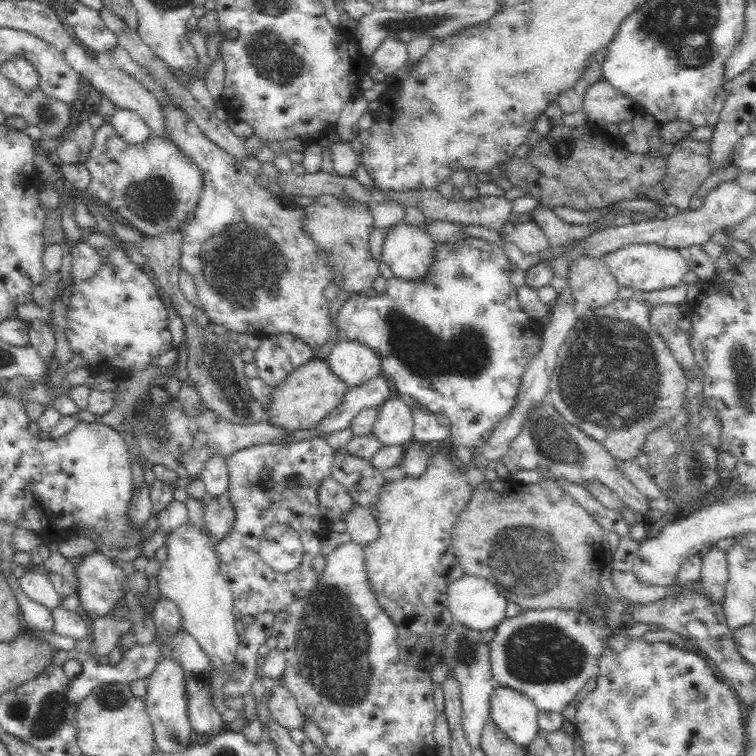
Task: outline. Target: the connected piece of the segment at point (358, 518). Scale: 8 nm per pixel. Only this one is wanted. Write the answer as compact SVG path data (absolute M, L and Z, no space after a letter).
M357 504L344 518L344 521L352 541L362 547L373 544L380 537L379 525L376 523L374 515L370 510L360 508Z

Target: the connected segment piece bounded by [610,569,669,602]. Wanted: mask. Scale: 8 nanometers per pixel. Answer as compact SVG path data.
M611 570L611 582L620 597L634 602L648 602L661 597L669 586L648 586L642 584L632 571Z

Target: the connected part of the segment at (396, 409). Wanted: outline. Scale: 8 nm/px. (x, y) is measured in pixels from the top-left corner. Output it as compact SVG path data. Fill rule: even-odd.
M395 395L380 406L372 434L380 438L384 445L407 445L413 441L414 426L414 410Z

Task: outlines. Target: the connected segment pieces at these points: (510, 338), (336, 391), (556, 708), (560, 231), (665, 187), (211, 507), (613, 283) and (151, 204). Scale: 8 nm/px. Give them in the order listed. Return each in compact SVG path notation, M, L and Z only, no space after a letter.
M474 237L468 240L466 248L462 248L460 252L452 252L447 248L439 248L439 246L436 246L436 249L438 249L438 262L432 266L434 276L432 276L430 284L427 282L424 284L416 282L414 284L409 280L393 276L387 280L384 290L381 293L377 292L376 296L369 296L368 293L362 292L352 295L340 303L335 310L335 321L342 328L345 338L358 340L380 353L380 358L383 360L382 369L386 370L395 393L410 395L421 405L426 406L432 414L445 415L450 419L454 444L463 444L467 448L476 450L482 444L483 434L494 431L496 426L499 426L500 422L504 421L504 418L507 418L514 409L517 392L521 384L520 376L527 367L527 362L531 359L534 351L538 348L540 338L538 333L541 325L520 310L516 290L510 286L507 279L511 271L508 257L500 246Z
M310 358L293 370L288 380L284 380L278 389L273 389L274 405L271 412L266 415L267 420L296 431L316 429L344 402L349 389L349 384L332 370L327 358Z
M570 608L521 609L516 616L506 617L495 628L489 644L489 661L493 681L496 685L512 688L525 694L544 713L561 713L574 696L600 675L600 658L606 650L609 635L615 626L602 614L594 617L590 613Z
M540 206L533 210L532 220L536 221L547 236L550 246L562 246L570 244L574 240L581 239L585 234L594 231L592 225L574 224L556 217L552 209Z
M688 138L686 142L674 144L672 152L665 159L664 174L652 186L648 186L648 192L645 197L656 204L675 205L684 212L688 208L692 196L701 186L702 182L717 170L724 168L734 168L735 162L731 156L726 157L723 161L712 161L712 144L711 140L698 140L698 138Z
M226 495L215 497L205 506L204 527L217 543L224 541L233 530L234 509L228 504Z
M588 256L578 258L568 276L576 302L586 304L589 309L605 307L618 298L620 283L601 261Z
M103 122L94 132L92 158L84 164L91 176L85 199L98 198L143 235L173 227L196 209L205 192L200 167L163 135L154 135L144 150L138 150L118 136L110 122Z

